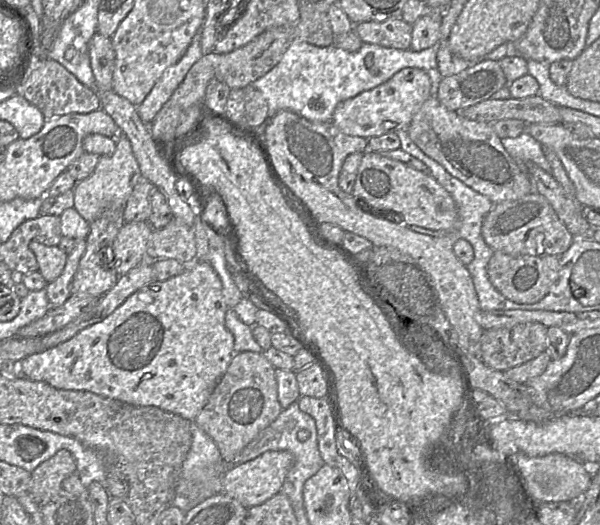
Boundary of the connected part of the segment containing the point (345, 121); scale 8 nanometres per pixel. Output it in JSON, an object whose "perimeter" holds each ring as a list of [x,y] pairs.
{"perimeter":[[[404,68],[388,81],[337,104],[331,122],[342,133],[370,139],[406,131],[424,102],[435,94],[435,75],[418,68]]]}

